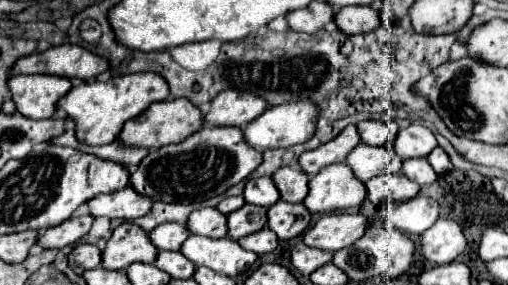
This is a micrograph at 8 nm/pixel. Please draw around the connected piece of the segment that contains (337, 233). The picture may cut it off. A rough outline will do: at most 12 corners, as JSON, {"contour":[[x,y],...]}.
{"contour":[[361,212],[325,214],[303,242],[337,252],[359,240]]}

